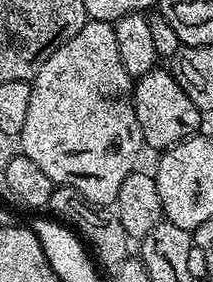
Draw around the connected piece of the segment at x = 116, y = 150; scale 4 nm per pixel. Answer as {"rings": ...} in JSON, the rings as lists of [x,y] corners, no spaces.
{"rings":[[[90,19],[86,22],[84,29],[80,29],[80,33],[76,33],[76,37],[72,37],[64,45],[60,45],[60,49],[56,49],[56,53],[52,53],[52,57],[48,57],[48,61],[44,61],[44,65],[40,65],[36,77],[30,83],[30,88],[32,89],[32,102],[28,105],[28,117],[24,121],[24,129],[20,136],[21,154],[36,161],[36,165],[40,165],[40,169],[44,169],[44,173],[48,173],[48,177],[52,177],[55,185],[76,189],[80,193],[84,193],[84,197],[88,201],[98,204],[99,207],[109,208],[111,205],[117,204],[120,185],[124,181],[124,177],[128,177],[128,173],[136,170],[137,163],[134,162],[137,161],[138,154],[144,151],[144,144],[140,125],[136,121],[134,112],[132,76],[127,73],[124,64],[120,62],[120,53],[116,50],[116,33],[113,23],[105,23],[99,19]]]}

